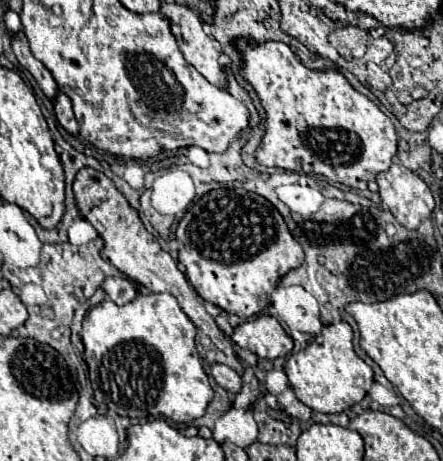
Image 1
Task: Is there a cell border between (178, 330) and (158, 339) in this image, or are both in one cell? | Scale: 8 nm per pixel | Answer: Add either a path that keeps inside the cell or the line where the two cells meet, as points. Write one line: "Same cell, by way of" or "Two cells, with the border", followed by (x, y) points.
Same cell, by way of (158, 340)

